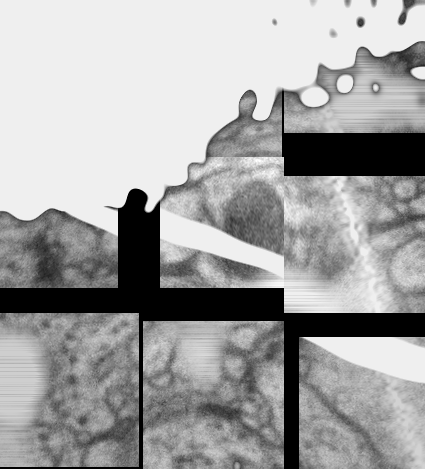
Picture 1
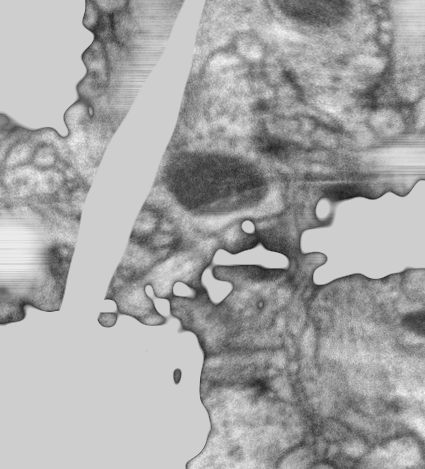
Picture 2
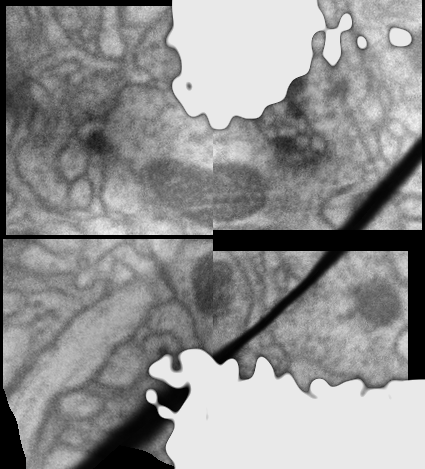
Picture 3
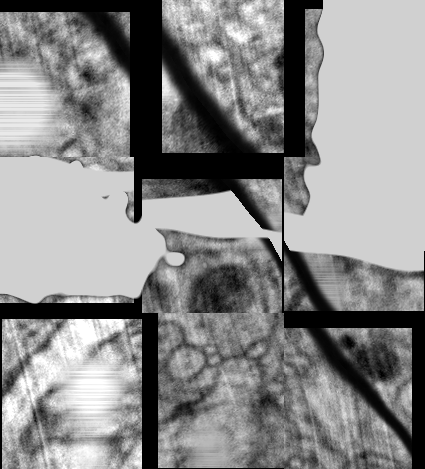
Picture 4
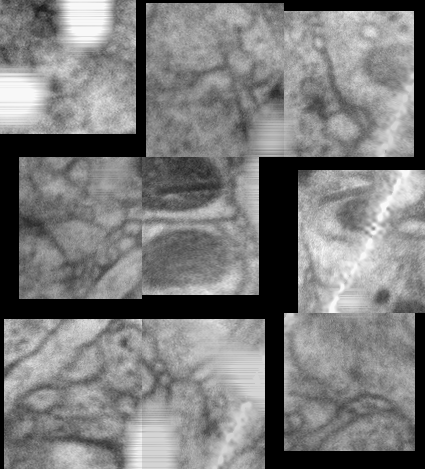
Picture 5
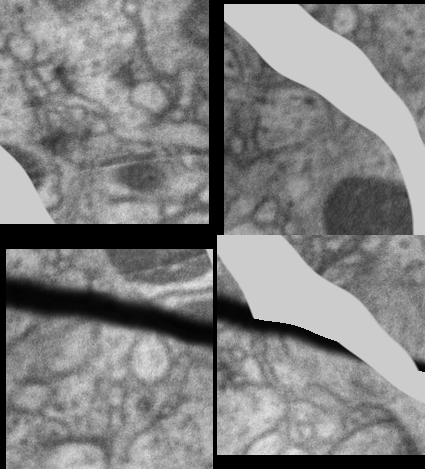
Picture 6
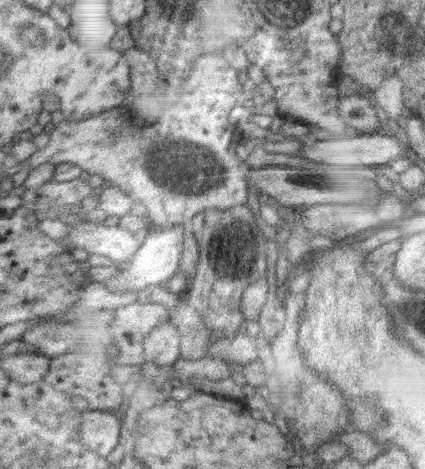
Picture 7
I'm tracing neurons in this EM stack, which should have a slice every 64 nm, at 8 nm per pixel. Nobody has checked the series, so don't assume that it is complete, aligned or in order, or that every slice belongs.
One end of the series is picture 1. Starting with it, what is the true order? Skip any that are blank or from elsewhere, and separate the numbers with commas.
1, 7, 2, 6, 5, 4, 3

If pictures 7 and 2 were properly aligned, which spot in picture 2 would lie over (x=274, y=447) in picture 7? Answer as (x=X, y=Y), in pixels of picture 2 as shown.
(x=287, y=424)

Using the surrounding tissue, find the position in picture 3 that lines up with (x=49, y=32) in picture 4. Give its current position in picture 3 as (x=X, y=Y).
(x=51, y=66)

